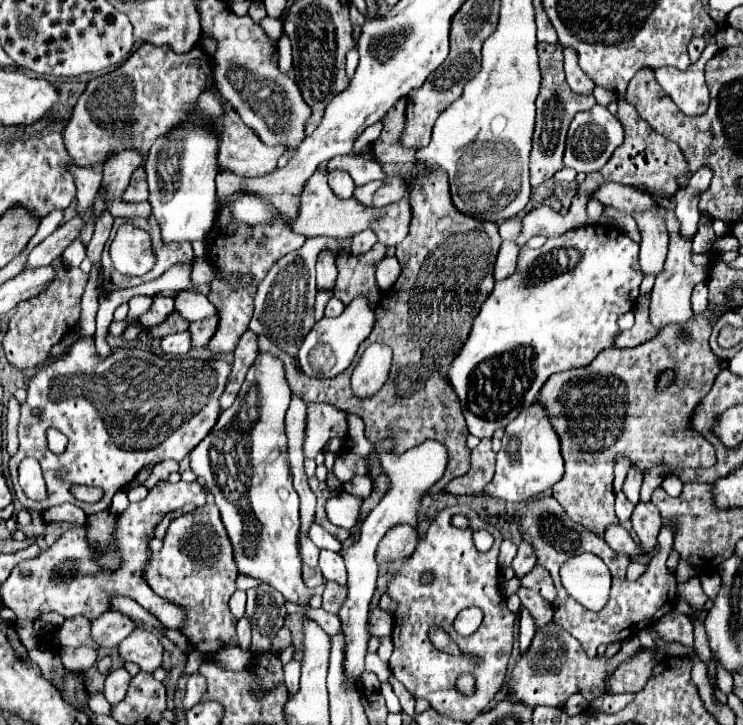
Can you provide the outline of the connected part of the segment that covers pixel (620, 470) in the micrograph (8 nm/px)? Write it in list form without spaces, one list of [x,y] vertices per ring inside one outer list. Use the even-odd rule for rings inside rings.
[[[617,457],[617,461],[615,461],[615,483],[613,483],[615,485],[615,493],[621,491],[629,467],[631,467],[631,461],[627,457]]]

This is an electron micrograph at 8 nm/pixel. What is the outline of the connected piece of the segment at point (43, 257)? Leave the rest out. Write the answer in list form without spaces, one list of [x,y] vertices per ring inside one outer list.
[[[79,217],[67,221],[63,227],[57,227],[47,239],[43,239],[43,241],[29,253],[23,271],[51,265],[51,261],[57,259],[57,257],[61,257],[63,249],[65,249],[75,237],[79,237],[81,227],[83,227],[83,221],[81,221]]]

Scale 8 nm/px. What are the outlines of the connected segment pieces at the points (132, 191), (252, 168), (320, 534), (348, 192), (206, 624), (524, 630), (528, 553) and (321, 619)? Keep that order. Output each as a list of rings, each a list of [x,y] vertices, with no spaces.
[[[137,169],[131,175],[131,183],[123,193],[123,201],[125,203],[139,203],[147,199],[147,181],[145,181],[145,169]]]
[[[223,101],[225,105],[225,125],[223,125],[223,133],[221,133],[221,151],[219,151],[219,165],[231,169],[235,175],[239,177],[263,177],[265,173],[271,173],[277,168],[279,157],[285,153],[285,147],[277,145],[277,147],[267,147],[255,133],[253,129],[249,129],[239,117],[237,113],[233,113],[233,109],[229,107],[227,101]]]
[[[315,521],[311,523],[309,539],[311,539],[319,549],[329,549],[329,551],[339,551],[339,549],[341,549],[341,543],[339,543],[331,533],[327,533],[321,525],[317,525]]]
[[[331,173],[329,175],[329,187],[339,199],[349,199],[353,195],[355,183],[347,173]]]
[[[203,505],[173,519],[167,527],[161,551],[153,553],[143,569],[147,585],[159,597],[185,609],[181,633],[189,639],[193,649],[211,657],[221,649],[239,647],[235,633],[237,619],[229,611],[229,597],[235,593],[237,575],[239,569],[233,559],[233,545],[217,505]]]
[[[521,607],[519,611],[519,643],[521,643],[521,653],[525,653],[525,649],[529,647],[529,641],[533,639],[533,633],[535,633],[537,625],[535,625],[535,619],[533,615],[529,613],[529,609]]]
[[[525,541],[519,545],[519,551],[511,563],[513,571],[515,571],[515,577],[521,579],[525,577],[533,567],[535,567],[535,557],[533,557],[533,549],[529,549],[529,545],[525,545]]]
[[[286,601],[285,606],[288,614],[299,613],[305,615],[305,617],[309,617],[309,619],[313,619],[313,621],[317,621],[319,627],[329,637],[333,637],[333,635],[337,635],[341,631],[341,623],[337,621],[337,617],[331,615],[331,613],[327,613],[327,611],[323,611],[323,609],[311,609],[311,607],[303,607],[303,605],[297,605],[297,603],[289,601]]]

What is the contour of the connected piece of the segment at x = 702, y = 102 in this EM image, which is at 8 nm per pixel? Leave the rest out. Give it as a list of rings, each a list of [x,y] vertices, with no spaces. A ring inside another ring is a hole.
[[[709,43],[697,63],[691,63],[685,71],[681,69],[655,69],[655,79],[663,91],[679,105],[685,115],[701,115],[709,107],[709,89],[705,85],[703,67],[719,51],[717,45]]]

